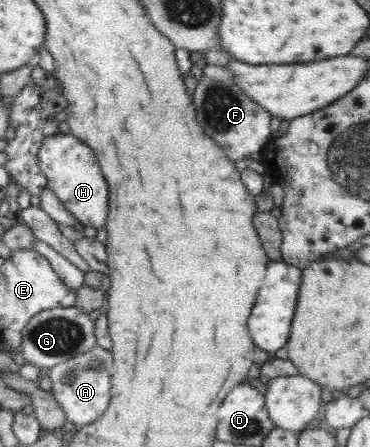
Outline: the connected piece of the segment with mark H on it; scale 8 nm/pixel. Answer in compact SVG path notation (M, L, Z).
M57 133L43 139L37 158L47 178L47 187L53 190L65 209L70 211L83 227L105 229L109 211L109 187L100 171L97 157L89 146L70 133Z

